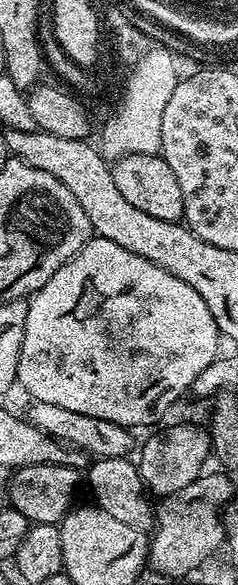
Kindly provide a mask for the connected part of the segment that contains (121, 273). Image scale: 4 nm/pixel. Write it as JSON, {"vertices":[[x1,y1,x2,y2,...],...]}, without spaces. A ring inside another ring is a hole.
{"vertices":[[99,237,89,238,88,244,82,248,42,289,38,289,35,295,27,300,28,312,24,329,19,336,22,341,22,353,18,357,16,366,16,378,19,386,24,387,76,387,76,400,74,406,78,413,86,413,86,417,98,417,106,421,114,421,118,425,129,429,144,427,155,419,160,419,180,398,187,396,194,383,194,377,202,369,206,369,221,354,220,343,222,336,210,309,206,309,206,301,190,289,184,281,178,281,166,269,146,261,146,257,138,257,138,253,130,253,130,249,122,249,122,245,114,245,114,241,106,241]]}

